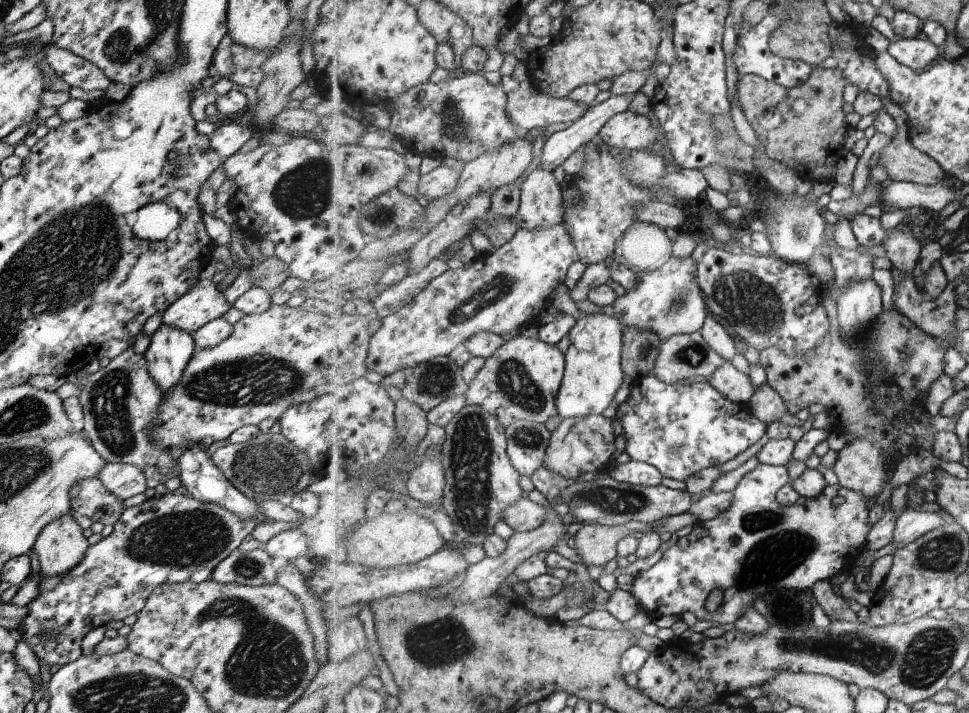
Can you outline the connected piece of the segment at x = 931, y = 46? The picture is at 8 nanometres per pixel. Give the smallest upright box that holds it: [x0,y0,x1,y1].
[887,35,943,70]

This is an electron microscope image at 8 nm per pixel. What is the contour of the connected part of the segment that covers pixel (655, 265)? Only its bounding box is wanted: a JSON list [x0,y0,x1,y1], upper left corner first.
[615,221,673,274]

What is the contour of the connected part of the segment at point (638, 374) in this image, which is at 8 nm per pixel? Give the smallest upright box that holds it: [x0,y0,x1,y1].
[623,325,663,380]

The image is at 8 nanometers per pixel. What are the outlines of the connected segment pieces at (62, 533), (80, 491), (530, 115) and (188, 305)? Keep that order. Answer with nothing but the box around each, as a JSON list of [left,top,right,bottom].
[[32,514,87,580],[69,478,124,525],[507,78,591,133],[161,278,229,334]]

